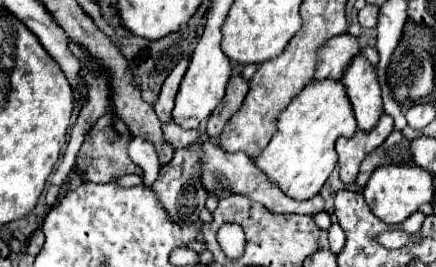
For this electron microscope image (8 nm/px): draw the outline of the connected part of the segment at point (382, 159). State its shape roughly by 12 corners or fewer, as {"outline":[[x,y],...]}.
{"outline":[[402,131],[370,153],[360,167],[356,185],[364,187],[382,165],[414,165],[412,141]]}

